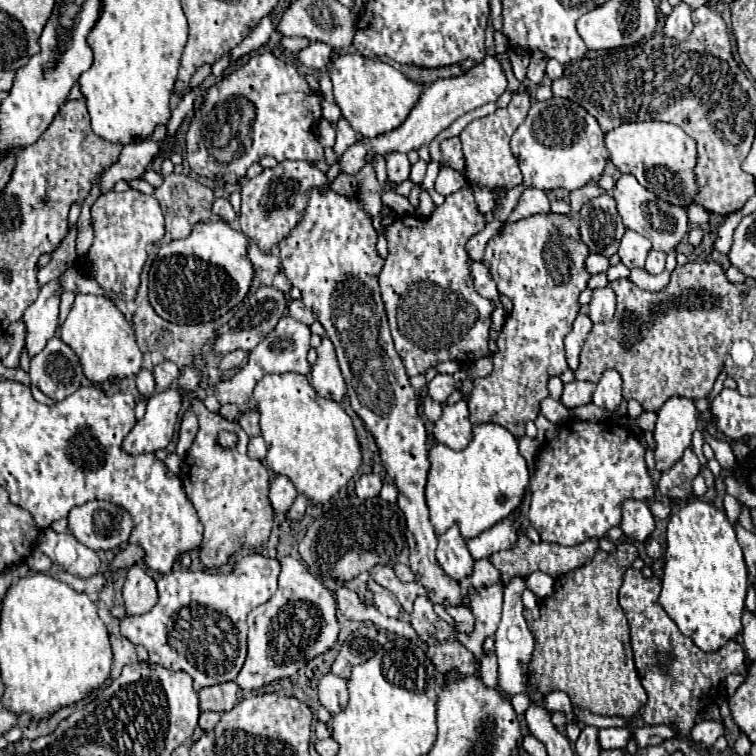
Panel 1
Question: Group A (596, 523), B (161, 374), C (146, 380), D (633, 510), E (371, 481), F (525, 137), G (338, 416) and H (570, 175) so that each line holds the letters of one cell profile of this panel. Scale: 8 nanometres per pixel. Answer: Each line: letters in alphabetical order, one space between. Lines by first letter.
A
B
C
D
E
F H
G

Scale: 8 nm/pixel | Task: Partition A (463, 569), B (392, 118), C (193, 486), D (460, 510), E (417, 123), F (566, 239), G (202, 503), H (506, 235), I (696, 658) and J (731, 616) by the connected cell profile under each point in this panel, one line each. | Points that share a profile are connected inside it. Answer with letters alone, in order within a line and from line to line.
A
B
C G
D
E
F H
I
J

